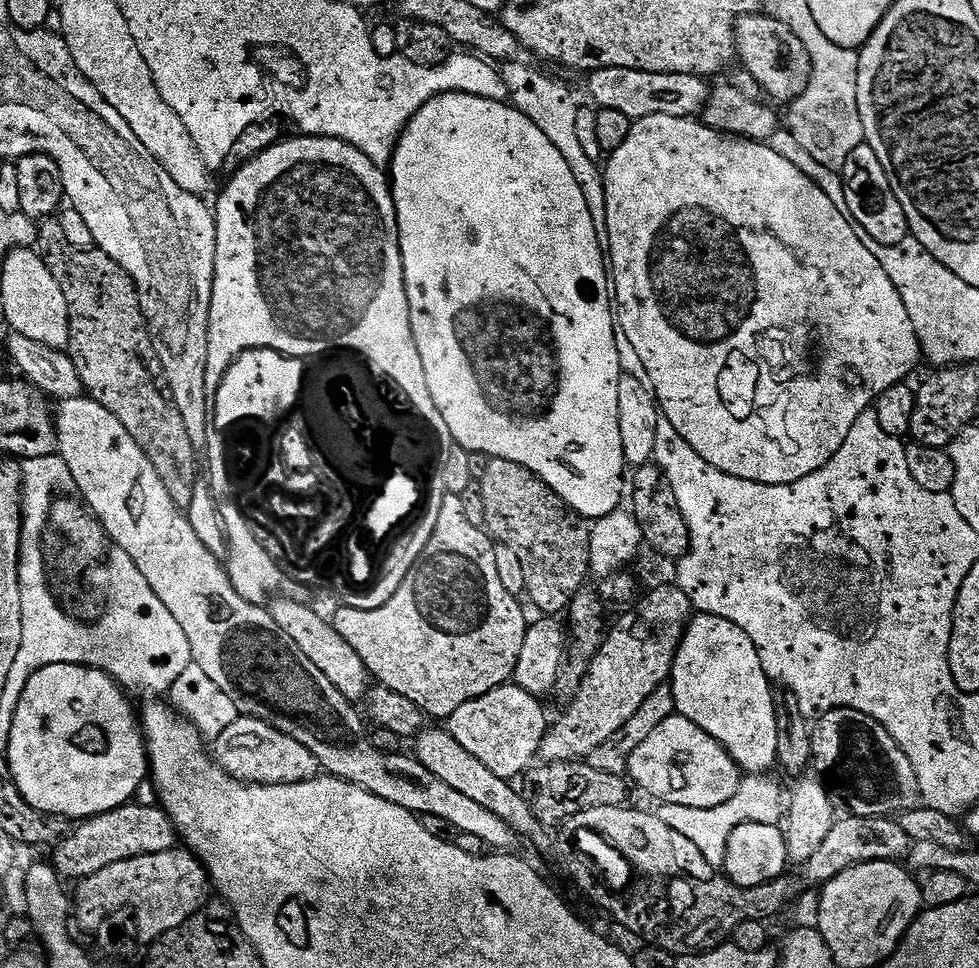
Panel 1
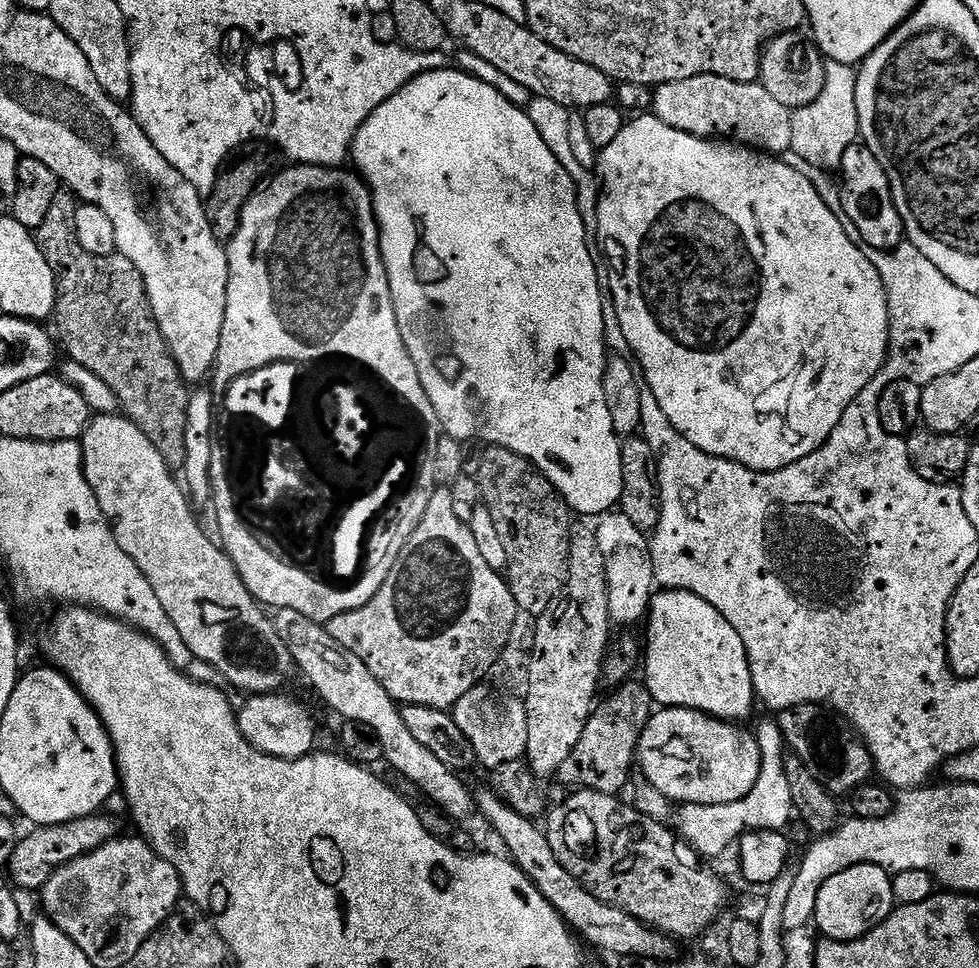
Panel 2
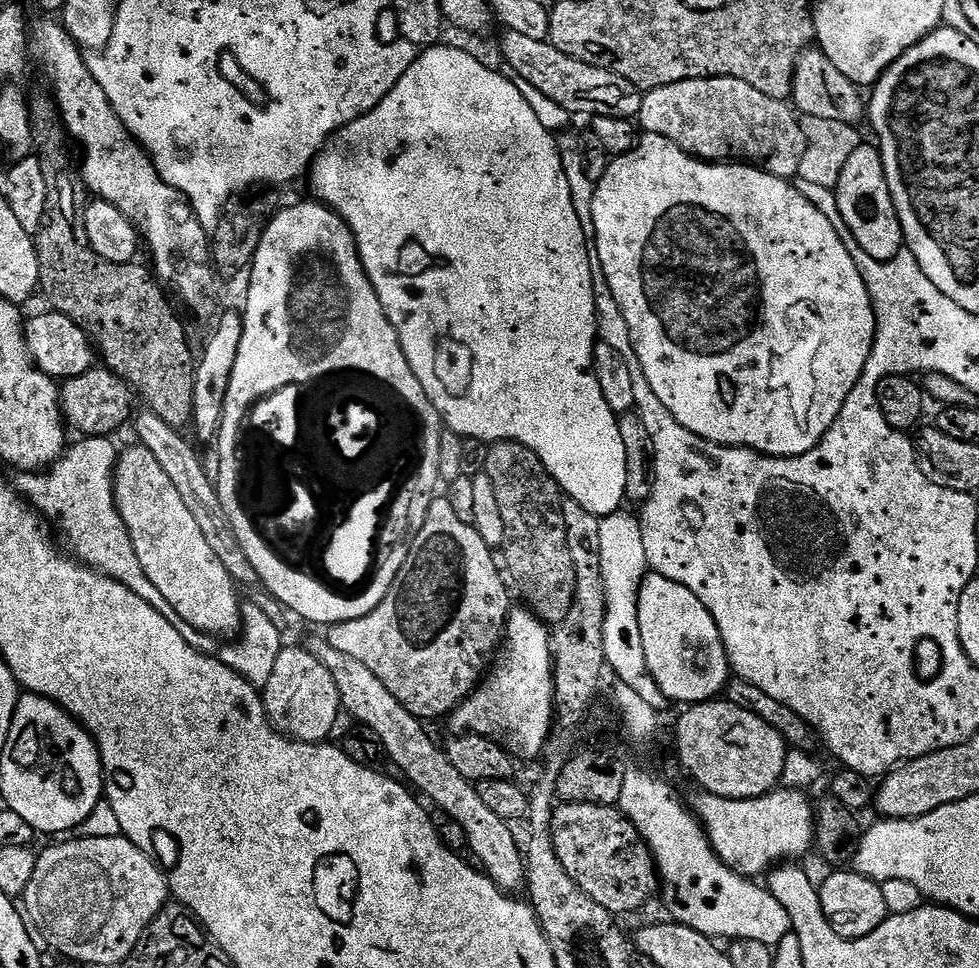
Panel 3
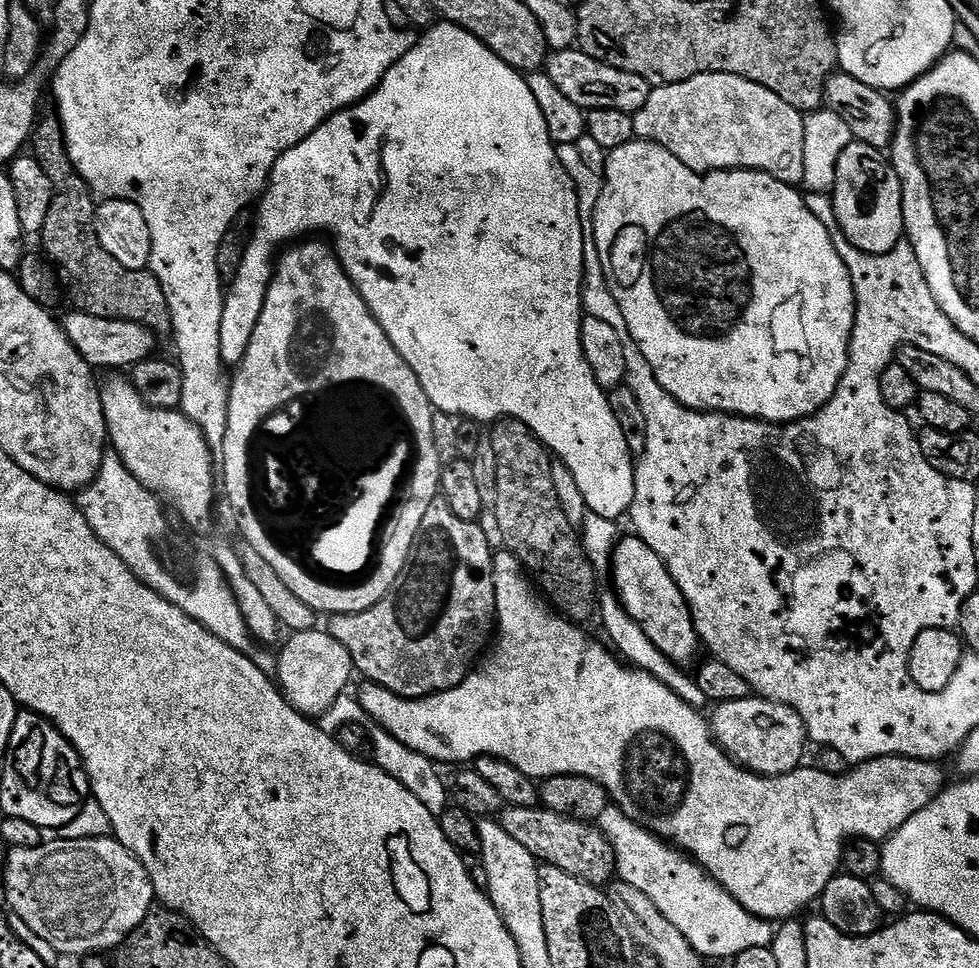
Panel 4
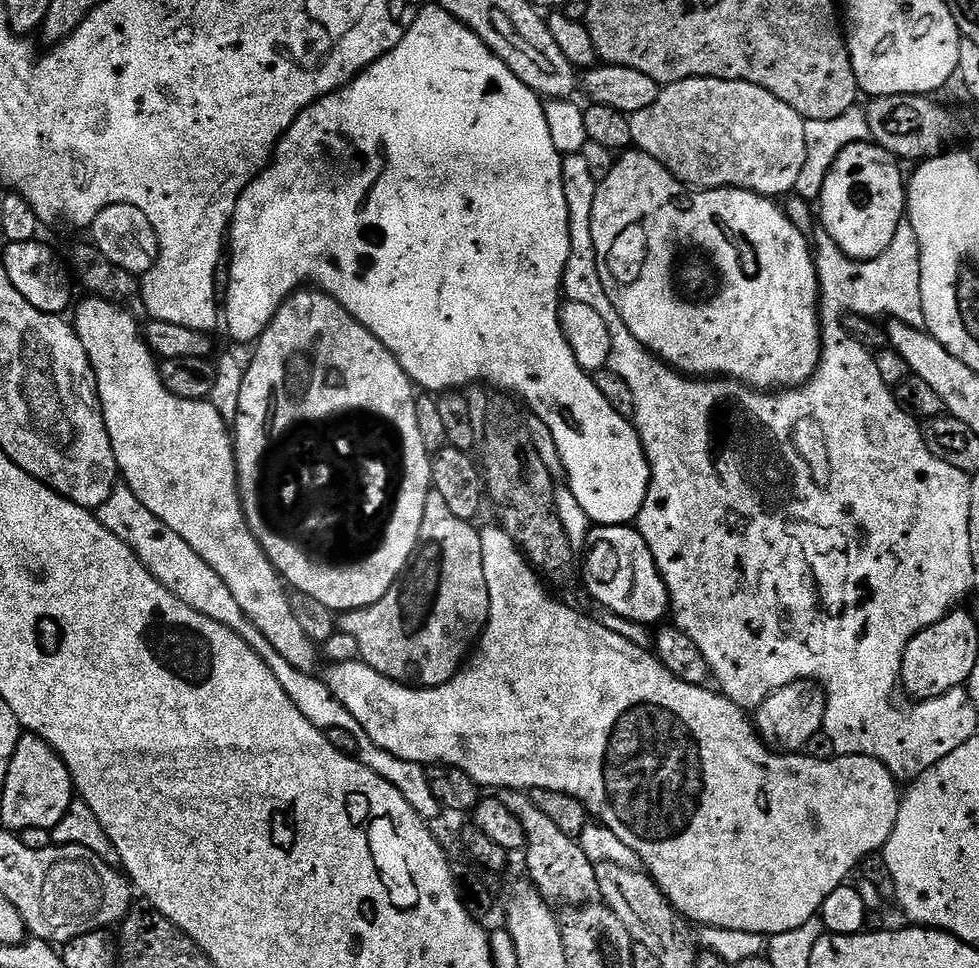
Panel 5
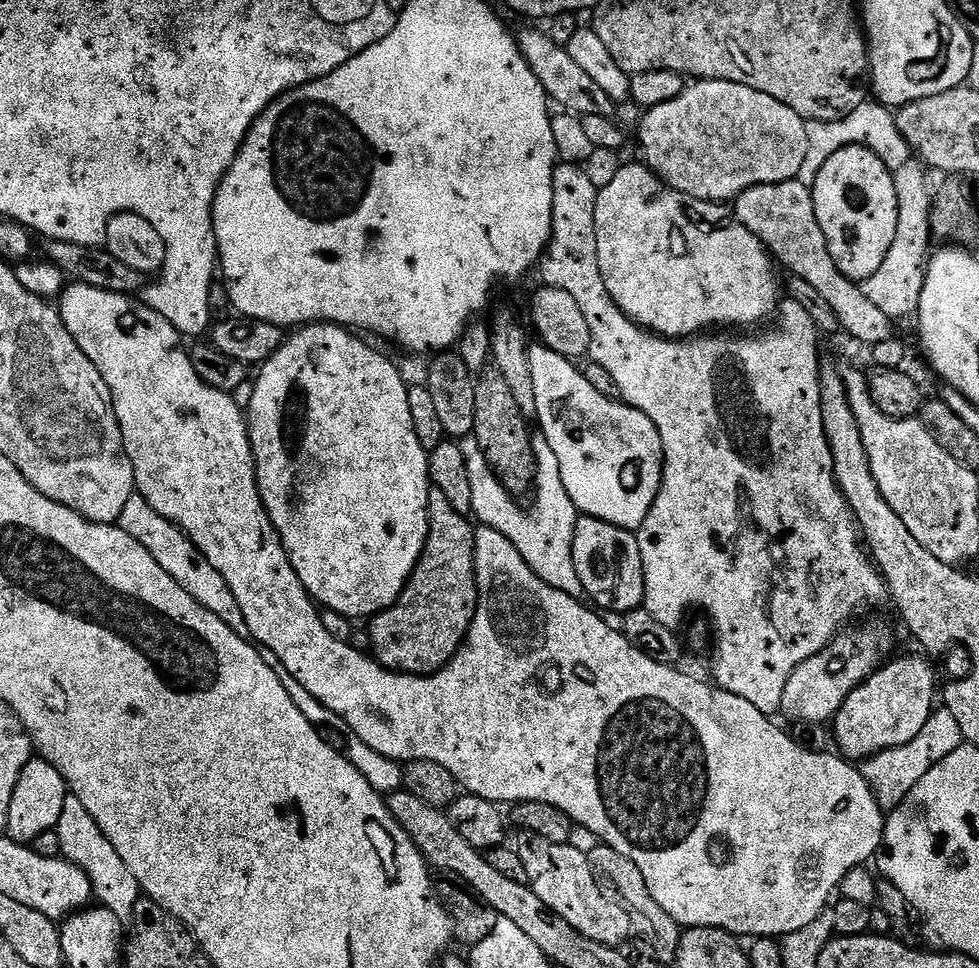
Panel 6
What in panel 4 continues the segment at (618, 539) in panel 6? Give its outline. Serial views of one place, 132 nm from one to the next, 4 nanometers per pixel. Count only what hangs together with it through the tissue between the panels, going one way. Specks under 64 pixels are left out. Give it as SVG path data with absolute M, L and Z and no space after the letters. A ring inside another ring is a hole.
M627 536L617 543L612 552L610 577L616 583L614 595L626 614L630 614L630 618L642 626L646 638L650 638L650 642L654 642L654 646L658 646L658 650L662 650L668 660L677 666L688 666L695 658L696 651L701 651L702 645L686 598L682 590L678 590L662 558L658 558L658 554L654 554L654 550L650 550L650 546L646 546L639 536Z

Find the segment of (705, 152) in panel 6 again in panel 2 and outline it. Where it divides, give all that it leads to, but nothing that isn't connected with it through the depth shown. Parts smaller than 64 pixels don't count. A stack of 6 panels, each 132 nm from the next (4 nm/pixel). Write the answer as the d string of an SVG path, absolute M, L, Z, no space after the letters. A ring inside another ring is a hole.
M699 76L686 78L682 82L661 84L654 92L654 114L666 126L674 126L674 130L682 130L686 134L701 136L703 140L723 140L734 144L742 144L745 148L754 148L769 154L787 153L792 146L792 112L774 94L764 89L764 85L743 84L721 76Z

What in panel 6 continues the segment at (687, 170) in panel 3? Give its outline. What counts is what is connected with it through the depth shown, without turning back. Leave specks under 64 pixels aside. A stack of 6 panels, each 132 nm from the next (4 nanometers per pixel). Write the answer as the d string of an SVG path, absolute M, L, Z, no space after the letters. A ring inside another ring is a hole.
M625 163L610 184L597 191L594 234L609 297L635 324L657 336L691 338L705 330L748 330L751 324L763 325L782 299L773 257L727 203L682 194L643 163Z

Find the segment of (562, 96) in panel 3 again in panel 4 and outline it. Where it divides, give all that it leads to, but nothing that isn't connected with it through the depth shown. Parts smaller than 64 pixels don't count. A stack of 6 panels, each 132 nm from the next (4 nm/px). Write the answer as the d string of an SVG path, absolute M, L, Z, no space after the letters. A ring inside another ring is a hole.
M568 48L565 52L552 52L547 57L546 73L558 90L583 110L597 108L635 114L642 110L642 106L646 106L646 98L650 98L653 90L653 85L648 84L646 78L638 78L638 74L606 66L576 48Z

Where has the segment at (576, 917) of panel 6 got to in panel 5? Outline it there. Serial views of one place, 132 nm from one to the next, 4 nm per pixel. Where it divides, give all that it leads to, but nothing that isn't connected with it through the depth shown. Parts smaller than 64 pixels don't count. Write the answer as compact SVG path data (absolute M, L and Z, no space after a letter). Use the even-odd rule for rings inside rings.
M505 788L498 799L506 810L510 810L522 822L524 843L528 852L527 879L543 894L545 900L553 906L579 906L600 900L600 887L596 877L596 865L582 854L579 843L573 837L562 834L554 821L542 814L538 806L534 806L531 795L519 788Z

